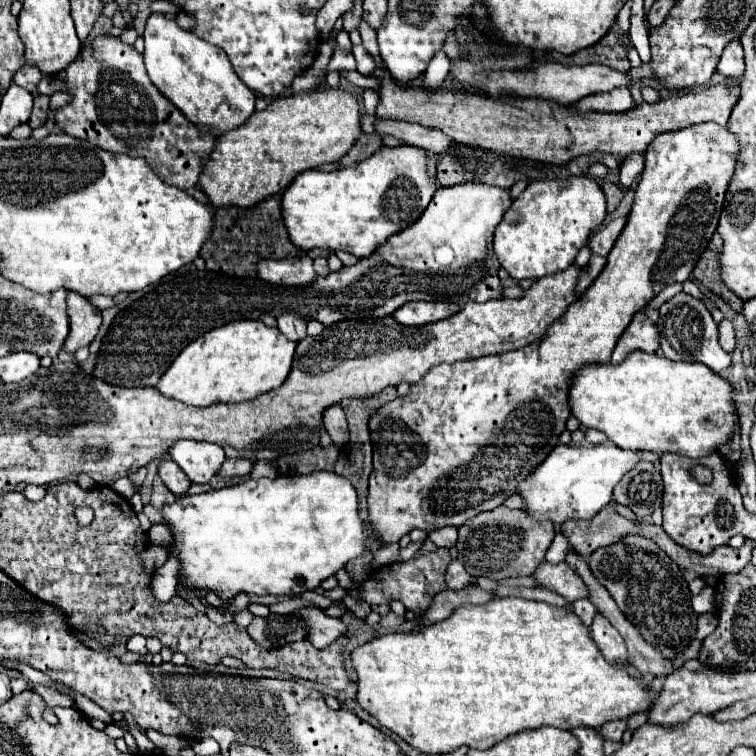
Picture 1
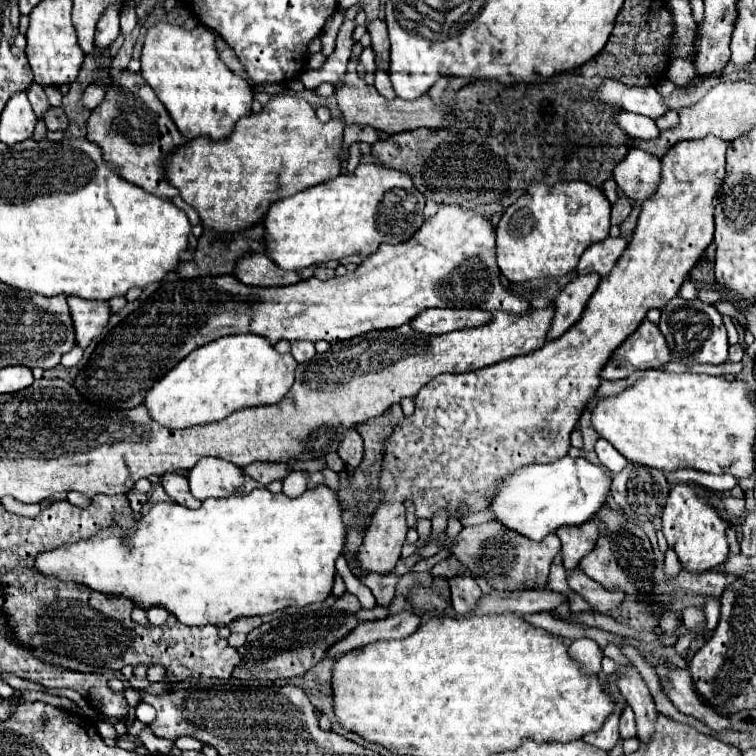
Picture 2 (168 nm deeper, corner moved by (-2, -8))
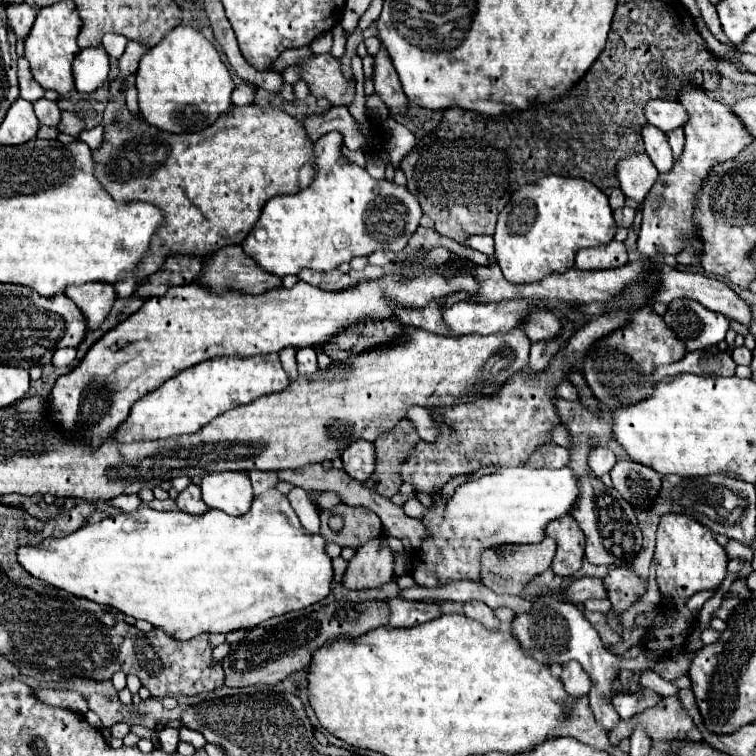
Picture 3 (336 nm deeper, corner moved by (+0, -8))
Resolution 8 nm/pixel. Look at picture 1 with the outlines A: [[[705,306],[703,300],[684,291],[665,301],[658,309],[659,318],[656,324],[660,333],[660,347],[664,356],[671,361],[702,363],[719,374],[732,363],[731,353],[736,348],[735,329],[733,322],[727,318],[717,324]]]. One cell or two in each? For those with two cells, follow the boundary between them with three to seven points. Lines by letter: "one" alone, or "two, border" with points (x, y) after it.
A: two, border (718, 324), (719, 343), (730, 354)

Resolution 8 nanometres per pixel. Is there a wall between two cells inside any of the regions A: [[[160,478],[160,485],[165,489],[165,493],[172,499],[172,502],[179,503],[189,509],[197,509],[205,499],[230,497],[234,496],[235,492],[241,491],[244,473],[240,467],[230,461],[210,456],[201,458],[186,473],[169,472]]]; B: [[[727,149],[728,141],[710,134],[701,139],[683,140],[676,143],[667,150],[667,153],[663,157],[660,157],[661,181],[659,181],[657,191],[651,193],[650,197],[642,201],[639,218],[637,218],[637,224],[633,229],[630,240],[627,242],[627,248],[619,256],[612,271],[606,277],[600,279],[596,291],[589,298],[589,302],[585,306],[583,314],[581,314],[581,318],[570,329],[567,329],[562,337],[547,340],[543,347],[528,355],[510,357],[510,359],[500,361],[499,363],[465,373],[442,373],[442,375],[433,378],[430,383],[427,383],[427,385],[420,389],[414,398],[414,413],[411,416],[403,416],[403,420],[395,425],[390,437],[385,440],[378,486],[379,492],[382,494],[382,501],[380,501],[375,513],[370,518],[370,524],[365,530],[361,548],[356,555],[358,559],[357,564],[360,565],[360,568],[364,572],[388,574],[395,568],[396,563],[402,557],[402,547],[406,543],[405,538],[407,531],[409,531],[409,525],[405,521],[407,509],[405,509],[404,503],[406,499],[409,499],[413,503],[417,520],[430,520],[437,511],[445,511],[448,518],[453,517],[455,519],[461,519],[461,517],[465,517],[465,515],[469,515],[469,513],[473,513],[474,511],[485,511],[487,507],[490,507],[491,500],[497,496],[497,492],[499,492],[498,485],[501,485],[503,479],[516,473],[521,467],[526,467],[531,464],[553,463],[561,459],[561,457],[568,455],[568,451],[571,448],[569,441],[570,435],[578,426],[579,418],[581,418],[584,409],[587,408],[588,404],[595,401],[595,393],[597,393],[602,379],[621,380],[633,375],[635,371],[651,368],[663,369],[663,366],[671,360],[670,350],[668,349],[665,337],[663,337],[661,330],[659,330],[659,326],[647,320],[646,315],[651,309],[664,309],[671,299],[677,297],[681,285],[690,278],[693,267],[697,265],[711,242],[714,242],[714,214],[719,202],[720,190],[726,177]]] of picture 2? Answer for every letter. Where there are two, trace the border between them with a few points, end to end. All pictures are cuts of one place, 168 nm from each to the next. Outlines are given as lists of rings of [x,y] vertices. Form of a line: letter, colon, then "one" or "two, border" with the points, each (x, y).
A: two, border (185, 473), (190, 492), (201, 501)
B: two, border (646, 318), (610, 354), (600, 370), (599, 375), (602, 378)

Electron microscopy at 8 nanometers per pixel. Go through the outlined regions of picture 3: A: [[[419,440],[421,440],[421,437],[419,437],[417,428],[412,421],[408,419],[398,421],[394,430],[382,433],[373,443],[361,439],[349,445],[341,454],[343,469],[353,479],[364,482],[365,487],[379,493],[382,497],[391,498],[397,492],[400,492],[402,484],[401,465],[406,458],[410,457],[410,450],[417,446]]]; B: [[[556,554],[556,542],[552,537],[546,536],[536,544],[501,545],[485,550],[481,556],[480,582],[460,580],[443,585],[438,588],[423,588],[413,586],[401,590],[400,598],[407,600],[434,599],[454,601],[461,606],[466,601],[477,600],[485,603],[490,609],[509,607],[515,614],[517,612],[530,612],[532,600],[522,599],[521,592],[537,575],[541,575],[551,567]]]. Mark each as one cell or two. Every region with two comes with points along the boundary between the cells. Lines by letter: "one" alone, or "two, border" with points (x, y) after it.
A: two, border (373, 443), (375, 466), (364, 482)
B: two, border (480, 582), (499, 594), (508, 593), (520, 596)

